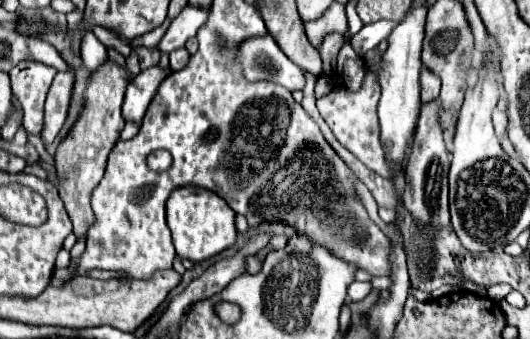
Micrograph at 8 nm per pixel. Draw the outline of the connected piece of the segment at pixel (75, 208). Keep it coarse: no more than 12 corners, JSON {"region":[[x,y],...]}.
{"region":[[100,65],[58,145],[58,187],[76,237],[94,223],[90,193],[126,125],[132,73]]}

